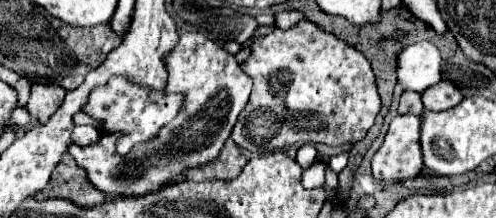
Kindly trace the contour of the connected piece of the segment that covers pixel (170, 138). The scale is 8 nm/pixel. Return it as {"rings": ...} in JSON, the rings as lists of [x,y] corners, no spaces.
{"rings":[[[181,34],[179,44],[167,58],[167,66],[169,80],[165,92],[183,92],[185,106],[181,108],[181,114],[165,126],[165,130],[161,130],[161,138],[157,138],[157,142],[135,146],[125,156],[115,152],[117,134],[101,136],[93,146],[69,146],[69,154],[87,170],[89,180],[93,180],[99,190],[107,190],[111,196],[145,196],[163,188],[167,182],[179,182],[183,170],[215,160],[225,140],[231,136],[239,112],[245,108],[253,84],[251,76],[243,72],[235,54],[215,44],[205,34]]]}

